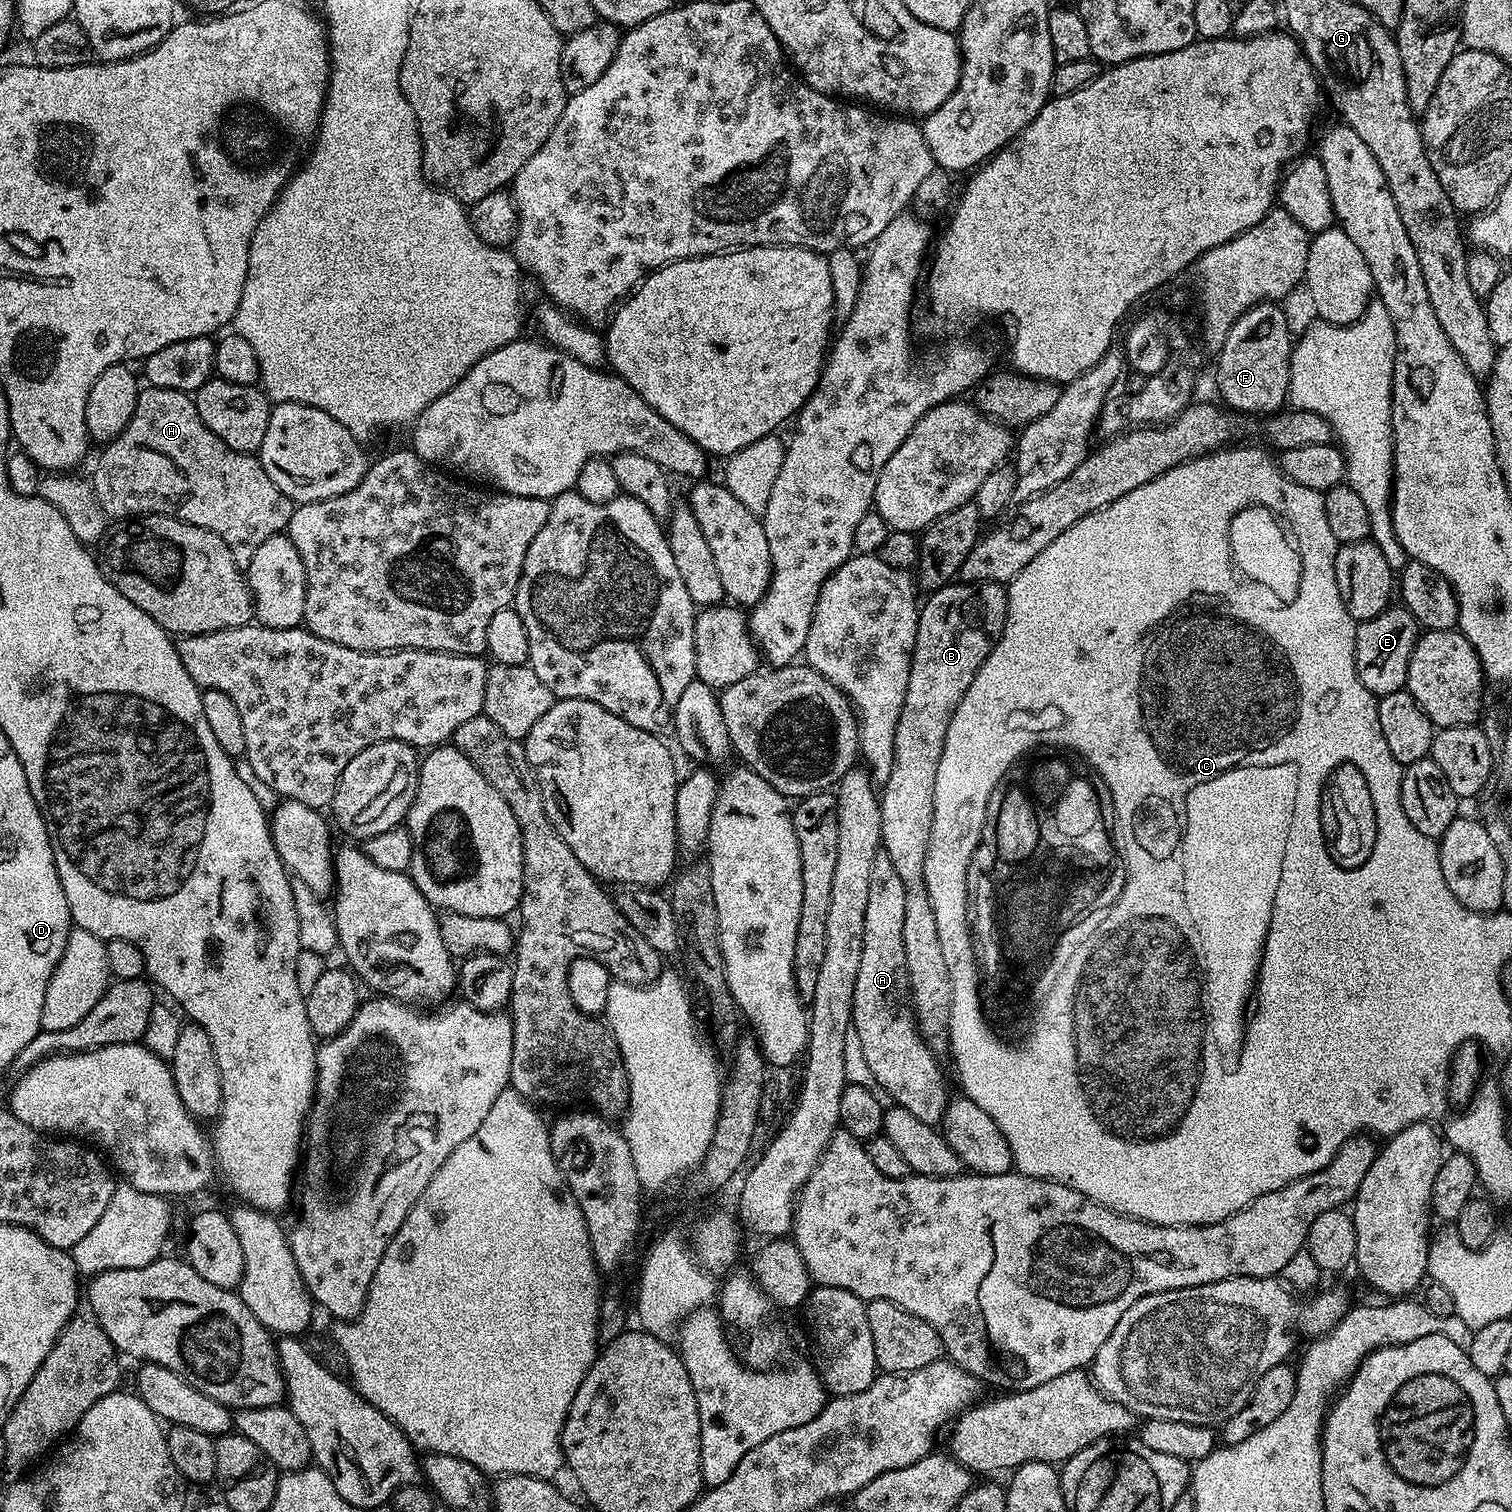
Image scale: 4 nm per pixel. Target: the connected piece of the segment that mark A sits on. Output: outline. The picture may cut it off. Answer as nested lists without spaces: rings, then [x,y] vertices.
[[[881,851],[874,854],[874,867],[870,877],[870,891],[866,906],[866,934],[862,934],[862,963],[858,969],[858,982],[854,985],[854,1006],[852,1007],[852,1027],[858,1030],[862,1042],[863,1057],[866,1058],[875,1081],[882,1086],[885,1097],[902,1110],[910,1110],[914,1118],[933,1126],[939,1125],[948,1108],[950,1093],[944,1085],[944,1072],[940,1069],[937,1053],[929,1048],[920,1036],[916,1024],[916,1014],[908,987],[908,967],[906,966],[906,946],[902,938],[902,921],[906,918],[906,886],[890,862],[890,854]]]

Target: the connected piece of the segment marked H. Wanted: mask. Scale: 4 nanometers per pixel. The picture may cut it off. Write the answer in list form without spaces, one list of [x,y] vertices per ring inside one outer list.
[[[141,387],[126,430],[103,445],[101,452],[104,453],[97,458],[90,479],[105,517],[175,516],[187,524],[202,526],[226,542],[230,554],[234,554],[234,562],[242,570],[250,566],[254,550],[258,550],[266,538],[281,535],[292,517],[294,501],[270,482],[259,459],[246,452],[230,450],[230,446],[198,418],[195,399],[187,392]]]

